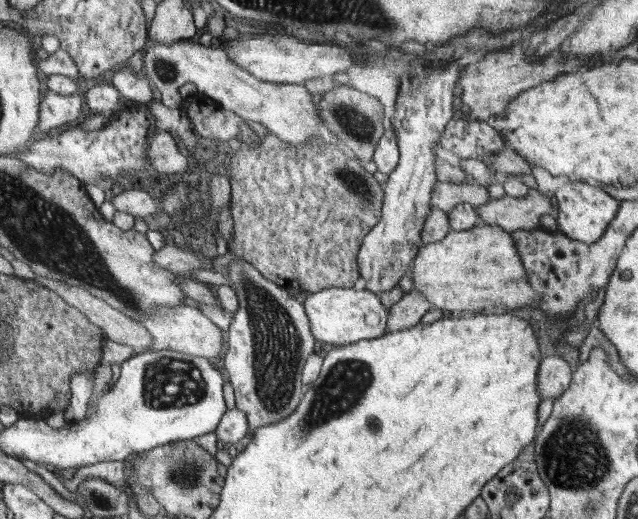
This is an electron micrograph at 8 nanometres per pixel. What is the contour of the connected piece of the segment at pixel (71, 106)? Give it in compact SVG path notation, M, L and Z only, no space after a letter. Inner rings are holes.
M48 91L45 94L43 105L40 106L40 124L37 125L37 134L43 138L57 128L65 128L75 122L81 114L83 98L80 93L63 95Z

